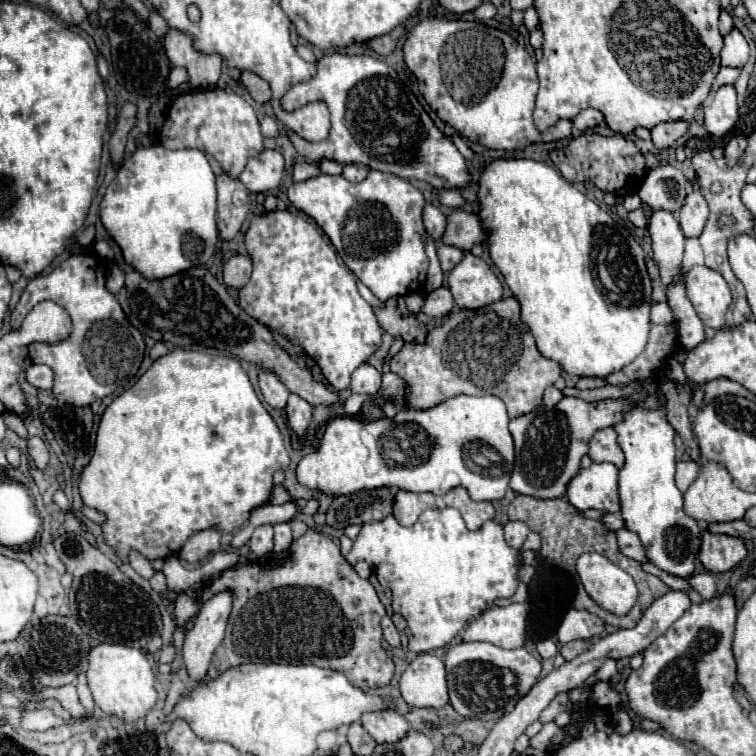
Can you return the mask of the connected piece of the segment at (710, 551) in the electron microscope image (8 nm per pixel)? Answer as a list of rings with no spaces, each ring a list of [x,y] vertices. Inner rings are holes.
[[[704,531],[702,547],[700,547],[700,561],[712,573],[722,573],[734,569],[742,563],[748,555],[748,549],[742,539],[728,537],[728,535],[714,535]]]

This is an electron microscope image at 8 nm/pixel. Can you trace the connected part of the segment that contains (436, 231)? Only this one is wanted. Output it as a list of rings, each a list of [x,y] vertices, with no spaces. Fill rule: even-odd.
[[[430,203],[424,209],[424,227],[426,227],[428,235],[434,239],[434,243],[440,245],[442,235],[446,231],[446,217],[442,215],[442,211],[438,207],[434,207]]]

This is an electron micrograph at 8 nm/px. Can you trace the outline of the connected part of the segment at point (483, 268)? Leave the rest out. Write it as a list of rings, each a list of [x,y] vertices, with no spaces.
[[[466,251],[464,261],[448,275],[448,287],[460,309],[480,309],[502,299],[502,285],[492,267]]]

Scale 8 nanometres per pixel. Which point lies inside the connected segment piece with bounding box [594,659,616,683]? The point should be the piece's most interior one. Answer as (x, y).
(609, 669)

